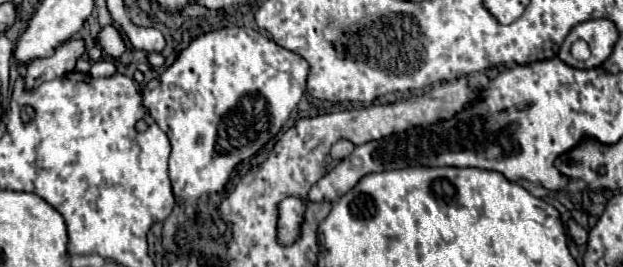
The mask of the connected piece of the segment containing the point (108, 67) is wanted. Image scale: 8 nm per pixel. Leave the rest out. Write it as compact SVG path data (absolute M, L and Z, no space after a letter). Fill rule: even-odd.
M100 59L92 63L88 74L92 78L109 77L117 72L117 68L113 61Z

